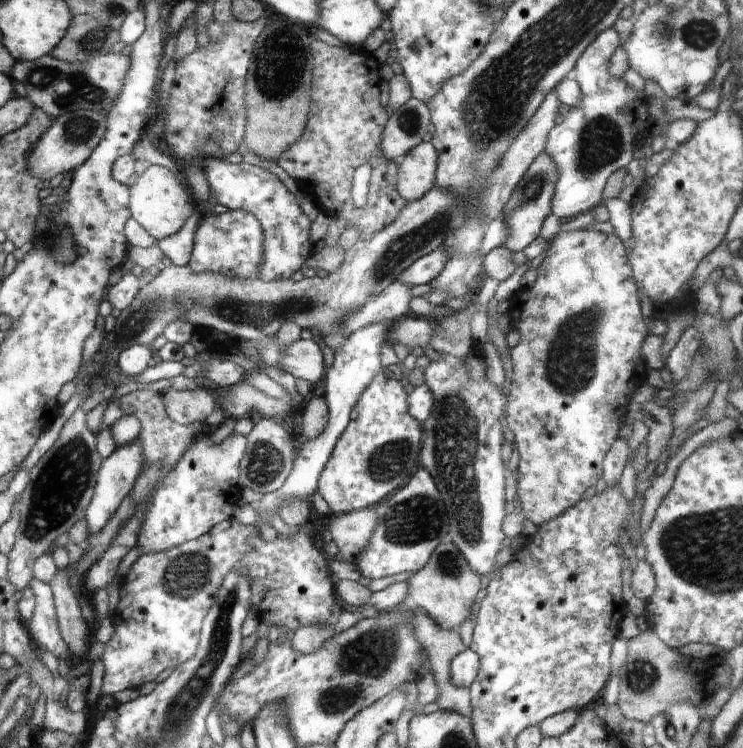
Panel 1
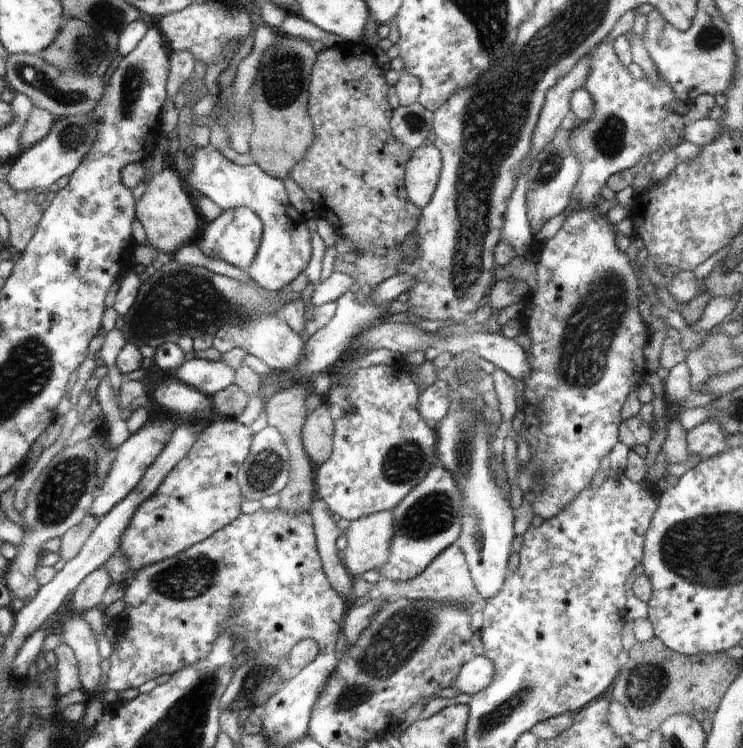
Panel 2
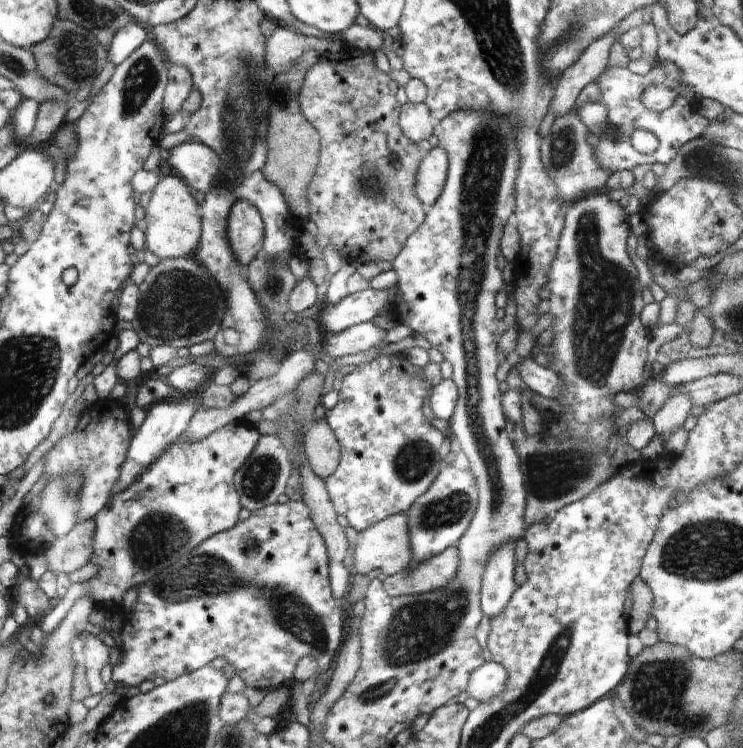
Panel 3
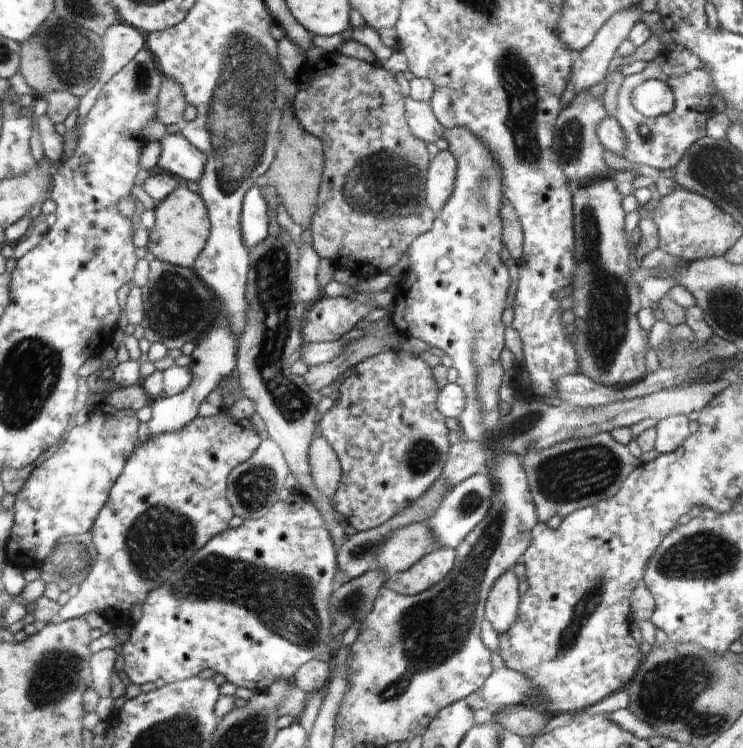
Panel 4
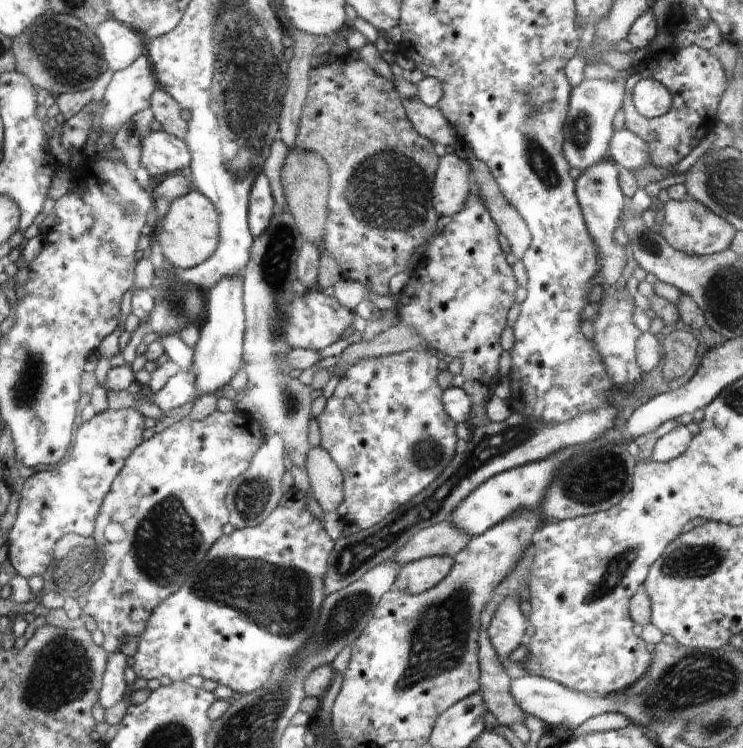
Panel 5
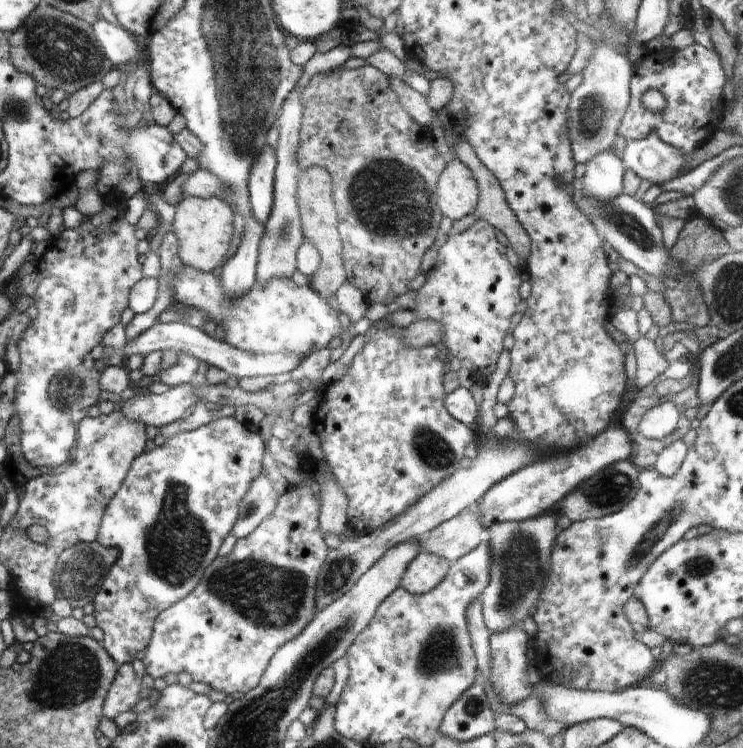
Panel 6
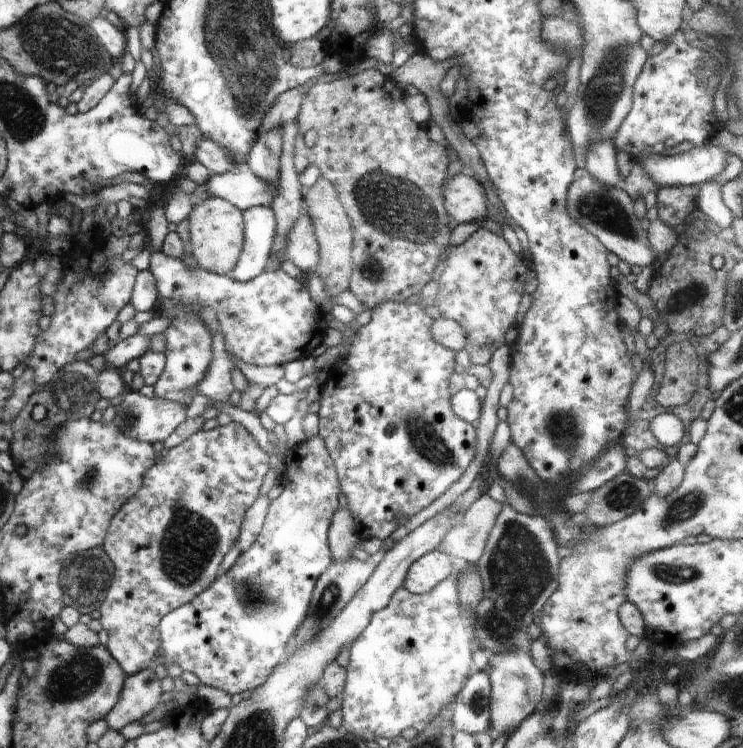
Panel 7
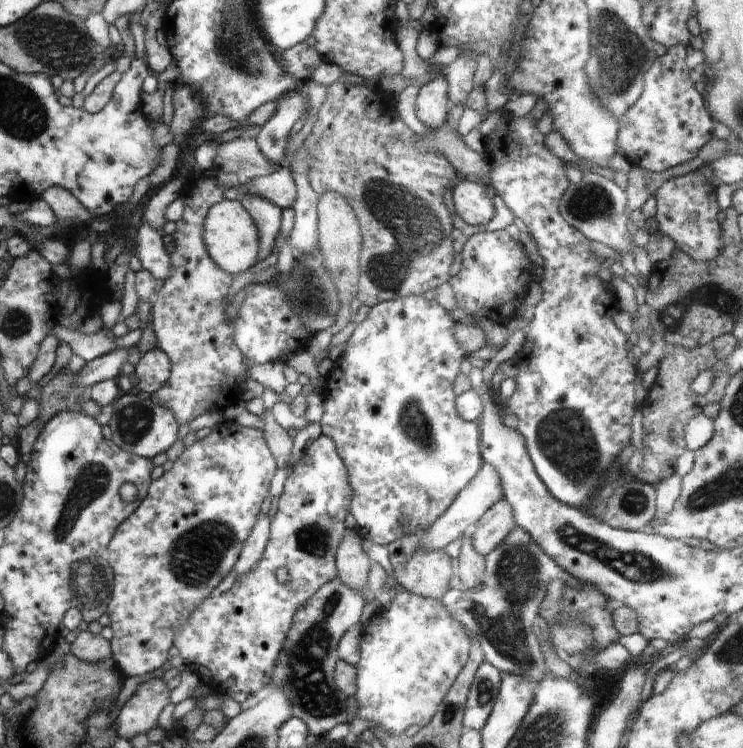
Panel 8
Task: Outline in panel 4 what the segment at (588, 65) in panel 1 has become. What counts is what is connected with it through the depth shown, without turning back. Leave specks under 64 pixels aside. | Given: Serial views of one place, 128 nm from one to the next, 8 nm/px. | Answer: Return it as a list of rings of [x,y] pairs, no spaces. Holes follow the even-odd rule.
[[[685,49],[664,51],[648,62],[648,66],[640,74],[626,76],[616,94],[616,112],[613,116],[625,137],[623,157],[631,163],[652,166],[658,171],[676,167],[690,146],[707,136],[707,122],[714,115],[710,104],[713,96],[710,74],[702,62]],[[649,79],[660,80],[674,90],[675,108],[672,113],[657,118],[646,117],[632,106],[634,88]]]

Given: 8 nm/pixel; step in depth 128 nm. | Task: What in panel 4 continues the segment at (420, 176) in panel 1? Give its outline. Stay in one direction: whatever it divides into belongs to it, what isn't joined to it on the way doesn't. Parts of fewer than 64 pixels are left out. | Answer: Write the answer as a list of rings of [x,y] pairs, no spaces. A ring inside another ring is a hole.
[[[440,151],[429,163],[425,177],[425,202],[434,212],[440,211],[451,196],[455,184],[456,160],[448,151]]]

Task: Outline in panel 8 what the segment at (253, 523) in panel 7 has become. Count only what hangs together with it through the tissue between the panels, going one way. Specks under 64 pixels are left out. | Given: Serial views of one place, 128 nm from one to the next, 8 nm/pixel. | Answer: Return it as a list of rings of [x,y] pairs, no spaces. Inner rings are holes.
[[[260,514],[250,536],[242,546],[238,561],[234,564],[236,579],[242,574],[248,574],[254,566],[257,566],[264,548],[268,545],[268,532],[268,515]]]

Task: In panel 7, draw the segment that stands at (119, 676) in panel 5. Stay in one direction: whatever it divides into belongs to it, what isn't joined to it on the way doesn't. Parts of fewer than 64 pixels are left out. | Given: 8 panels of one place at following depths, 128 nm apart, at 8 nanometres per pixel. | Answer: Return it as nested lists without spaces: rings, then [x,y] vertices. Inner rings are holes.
[[[150,668],[129,676],[121,700],[109,717],[105,718],[109,728],[120,732],[126,724],[138,722],[160,704],[162,692],[161,681]]]

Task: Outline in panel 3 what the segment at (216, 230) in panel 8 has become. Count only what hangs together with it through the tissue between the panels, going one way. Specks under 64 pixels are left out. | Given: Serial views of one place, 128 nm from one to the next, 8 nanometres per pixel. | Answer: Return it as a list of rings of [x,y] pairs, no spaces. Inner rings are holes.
[[[162,177],[160,183],[154,188],[150,203],[143,210],[148,225],[144,232],[145,250],[149,249],[161,259],[194,257],[200,243],[202,229],[199,208],[191,190],[179,177]]]

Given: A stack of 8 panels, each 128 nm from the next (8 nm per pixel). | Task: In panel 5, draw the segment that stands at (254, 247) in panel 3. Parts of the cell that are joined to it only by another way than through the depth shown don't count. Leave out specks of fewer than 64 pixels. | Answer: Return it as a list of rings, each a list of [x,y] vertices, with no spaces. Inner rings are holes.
[[[260,172],[252,184],[249,196],[248,224],[252,236],[266,232],[275,213],[270,180],[264,172]]]

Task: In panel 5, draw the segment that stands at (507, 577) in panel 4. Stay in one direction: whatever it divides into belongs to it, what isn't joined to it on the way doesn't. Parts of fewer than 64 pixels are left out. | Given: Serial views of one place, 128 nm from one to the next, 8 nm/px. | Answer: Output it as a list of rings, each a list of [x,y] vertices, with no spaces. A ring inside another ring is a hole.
[[[508,596],[489,618],[487,634],[503,665],[512,661],[512,652],[523,644],[528,622],[514,596]]]

